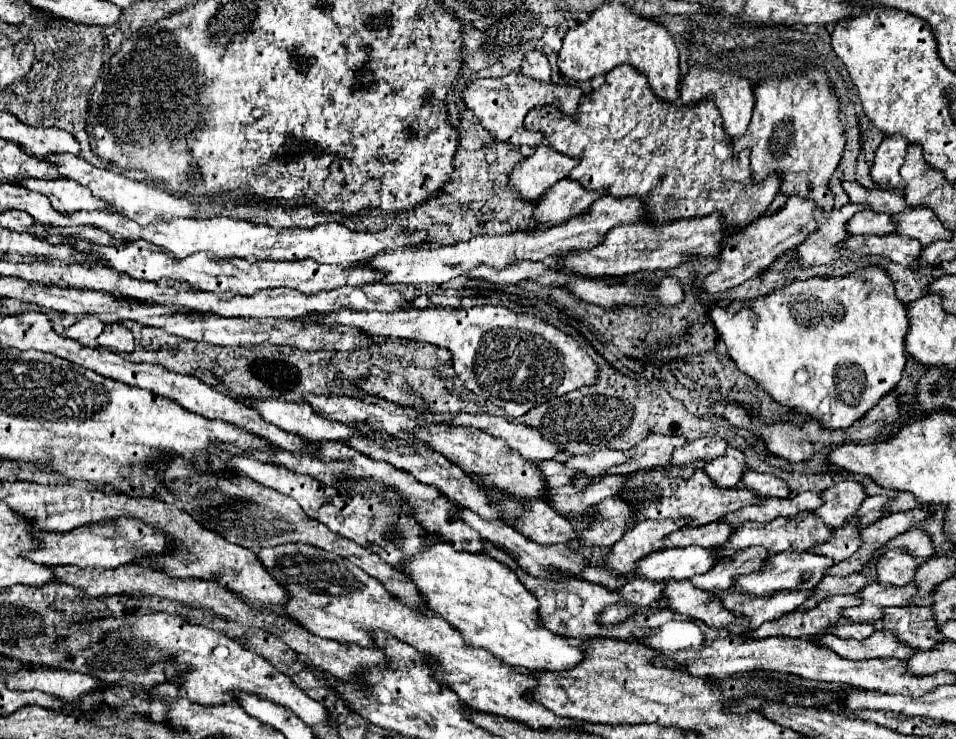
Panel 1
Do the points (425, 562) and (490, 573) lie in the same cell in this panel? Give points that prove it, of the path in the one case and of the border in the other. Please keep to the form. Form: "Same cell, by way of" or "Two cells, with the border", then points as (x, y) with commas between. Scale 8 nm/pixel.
Same cell, by way of (443, 562), (493, 568)

